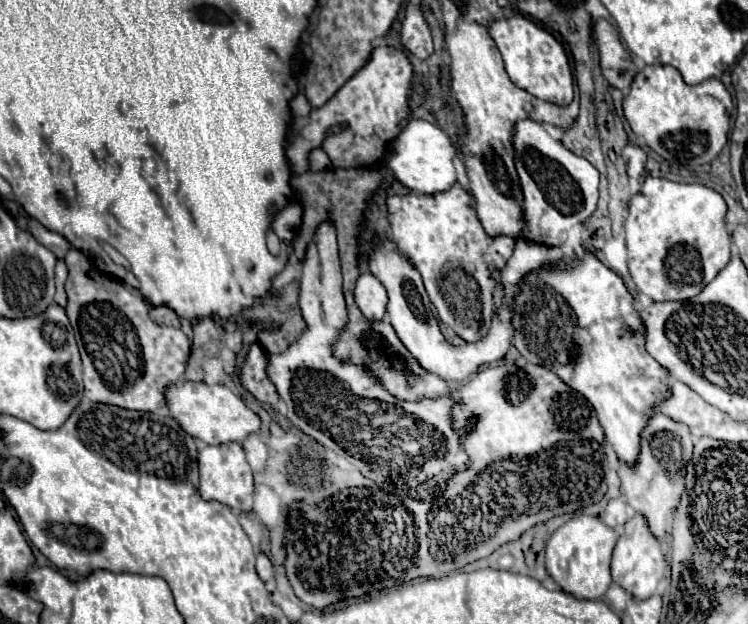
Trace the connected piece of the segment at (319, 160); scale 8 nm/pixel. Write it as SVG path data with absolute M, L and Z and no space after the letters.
M317 147L309 153L309 169L311 171L325 171L329 167L331 167L331 159L321 147Z

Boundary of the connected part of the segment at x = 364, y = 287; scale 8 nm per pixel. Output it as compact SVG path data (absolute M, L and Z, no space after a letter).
M361 273L357 277L353 297L367 319L379 321L385 317L387 293L385 293L385 287L371 273Z

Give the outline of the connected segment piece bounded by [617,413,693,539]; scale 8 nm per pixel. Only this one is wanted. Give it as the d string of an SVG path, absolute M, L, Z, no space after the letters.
M655 413L655 417L647 421L647 429L643 429L639 461L635 461L635 465L623 465L623 461L619 461L617 475L621 479L621 493L625 495L627 503L635 507L635 511L645 515L651 533L659 539L663 539L671 529L669 519L683 491L683 477L691 459L691 451L693 443L687 425L673 421L663 413Z

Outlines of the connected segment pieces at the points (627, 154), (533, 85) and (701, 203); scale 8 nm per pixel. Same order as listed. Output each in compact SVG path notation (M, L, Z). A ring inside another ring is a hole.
M627 145L623 149L623 159L627 163L627 175L633 179L641 179L645 173L645 153L635 145Z
M515 15L505 21L493 21L489 27L489 35L495 39L503 61L505 69L511 77L511 81L529 91L531 95L555 103L555 105L569 105L573 99L573 75L569 67L567 53L563 45L545 29L535 25L531 19L523 15Z
M645 177L643 189L631 199L629 215L625 219L629 273L637 291L653 301L687 301L699 295L701 289L729 263L731 237L725 229L725 213L727 205L723 197L705 185L685 185L661 177Z

